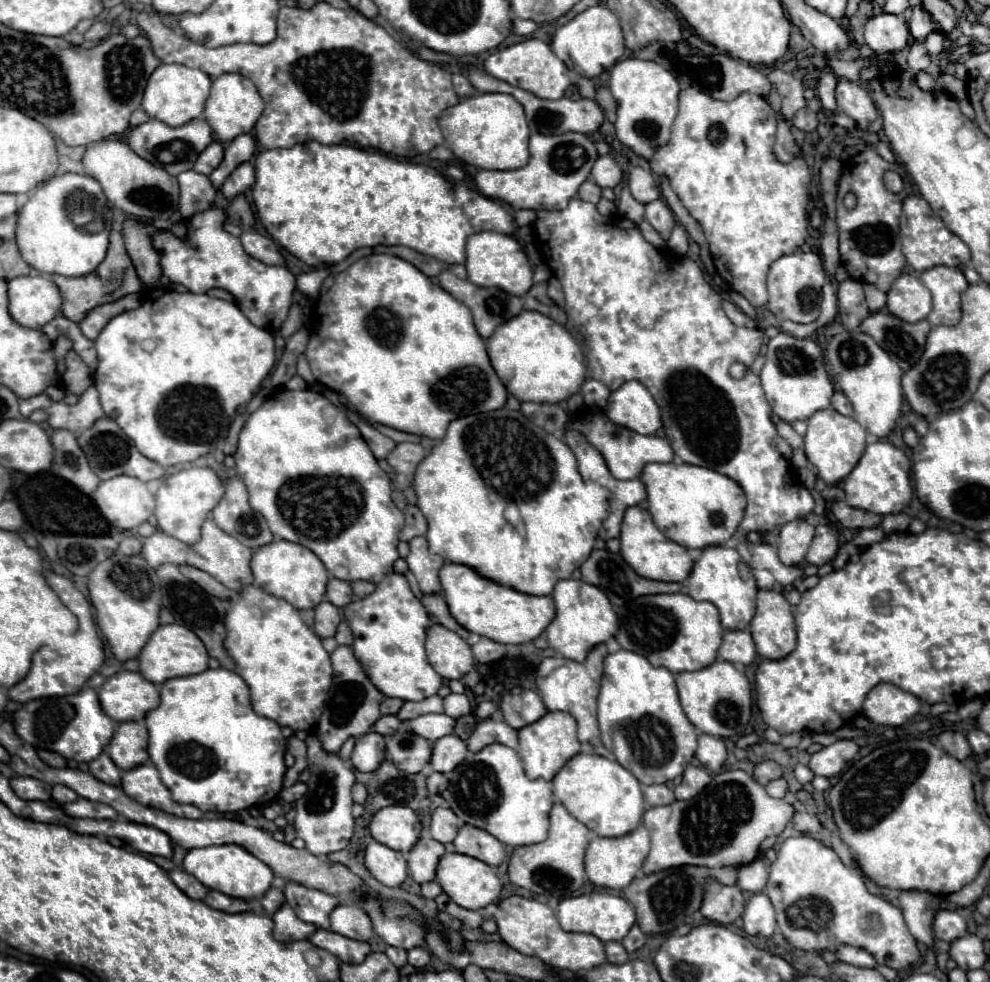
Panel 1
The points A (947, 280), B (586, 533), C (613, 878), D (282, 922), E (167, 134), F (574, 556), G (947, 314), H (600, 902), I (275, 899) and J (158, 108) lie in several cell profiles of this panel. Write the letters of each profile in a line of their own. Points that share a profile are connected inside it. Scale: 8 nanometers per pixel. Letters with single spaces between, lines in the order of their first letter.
A G
B F
C
D
E
H
I
J

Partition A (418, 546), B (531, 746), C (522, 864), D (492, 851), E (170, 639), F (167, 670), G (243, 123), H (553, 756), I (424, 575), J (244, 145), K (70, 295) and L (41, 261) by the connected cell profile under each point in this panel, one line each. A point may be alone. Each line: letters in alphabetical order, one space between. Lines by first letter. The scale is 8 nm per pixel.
A I
B H
C
D
E F
G
J
K
L

